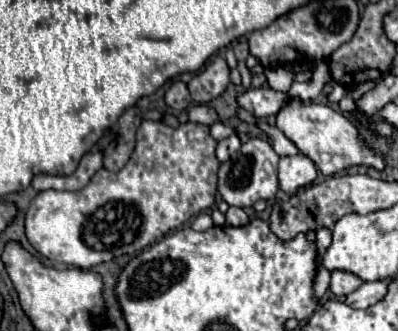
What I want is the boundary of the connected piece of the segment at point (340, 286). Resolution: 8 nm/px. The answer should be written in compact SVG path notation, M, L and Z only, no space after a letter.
M332 272L332 280L330 280L330 292L336 296L348 296L350 292L358 290L362 286L362 280L356 274L350 272Z

